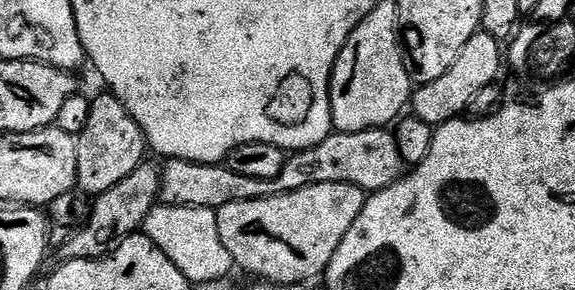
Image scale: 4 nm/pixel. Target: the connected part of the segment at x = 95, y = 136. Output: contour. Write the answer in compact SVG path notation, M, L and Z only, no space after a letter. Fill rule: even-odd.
M103 93L91 101L88 122L76 138L77 187L90 198L104 194L104 190L112 190L112 186L124 182L124 178L132 175L147 159L148 153L146 136L139 124L124 110L123 104L113 93Z

